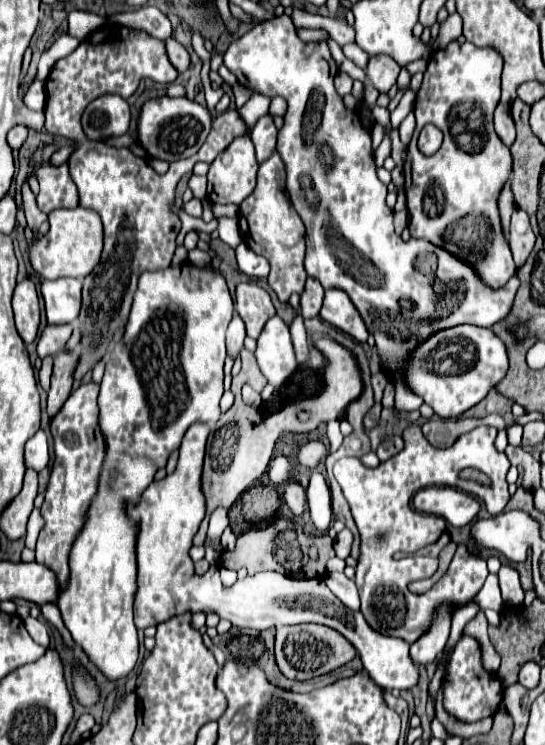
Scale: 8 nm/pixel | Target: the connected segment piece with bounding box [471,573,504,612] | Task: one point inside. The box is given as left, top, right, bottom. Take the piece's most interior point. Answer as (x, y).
(489, 597)

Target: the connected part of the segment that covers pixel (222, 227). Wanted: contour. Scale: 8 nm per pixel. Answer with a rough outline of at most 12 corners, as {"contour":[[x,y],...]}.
{"contour":[[219,218],[221,241],[235,249],[241,242],[238,220]]}

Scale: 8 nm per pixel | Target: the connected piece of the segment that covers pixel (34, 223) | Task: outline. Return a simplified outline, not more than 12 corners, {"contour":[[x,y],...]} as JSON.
{"contour":[[23,185],[23,205],[29,229],[39,233],[47,215],[39,211],[35,195]]}

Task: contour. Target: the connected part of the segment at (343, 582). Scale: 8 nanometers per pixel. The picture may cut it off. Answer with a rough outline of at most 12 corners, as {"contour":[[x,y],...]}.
{"contour":[[325,573],[331,593],[359,611],[359,591],[345,573]]}

